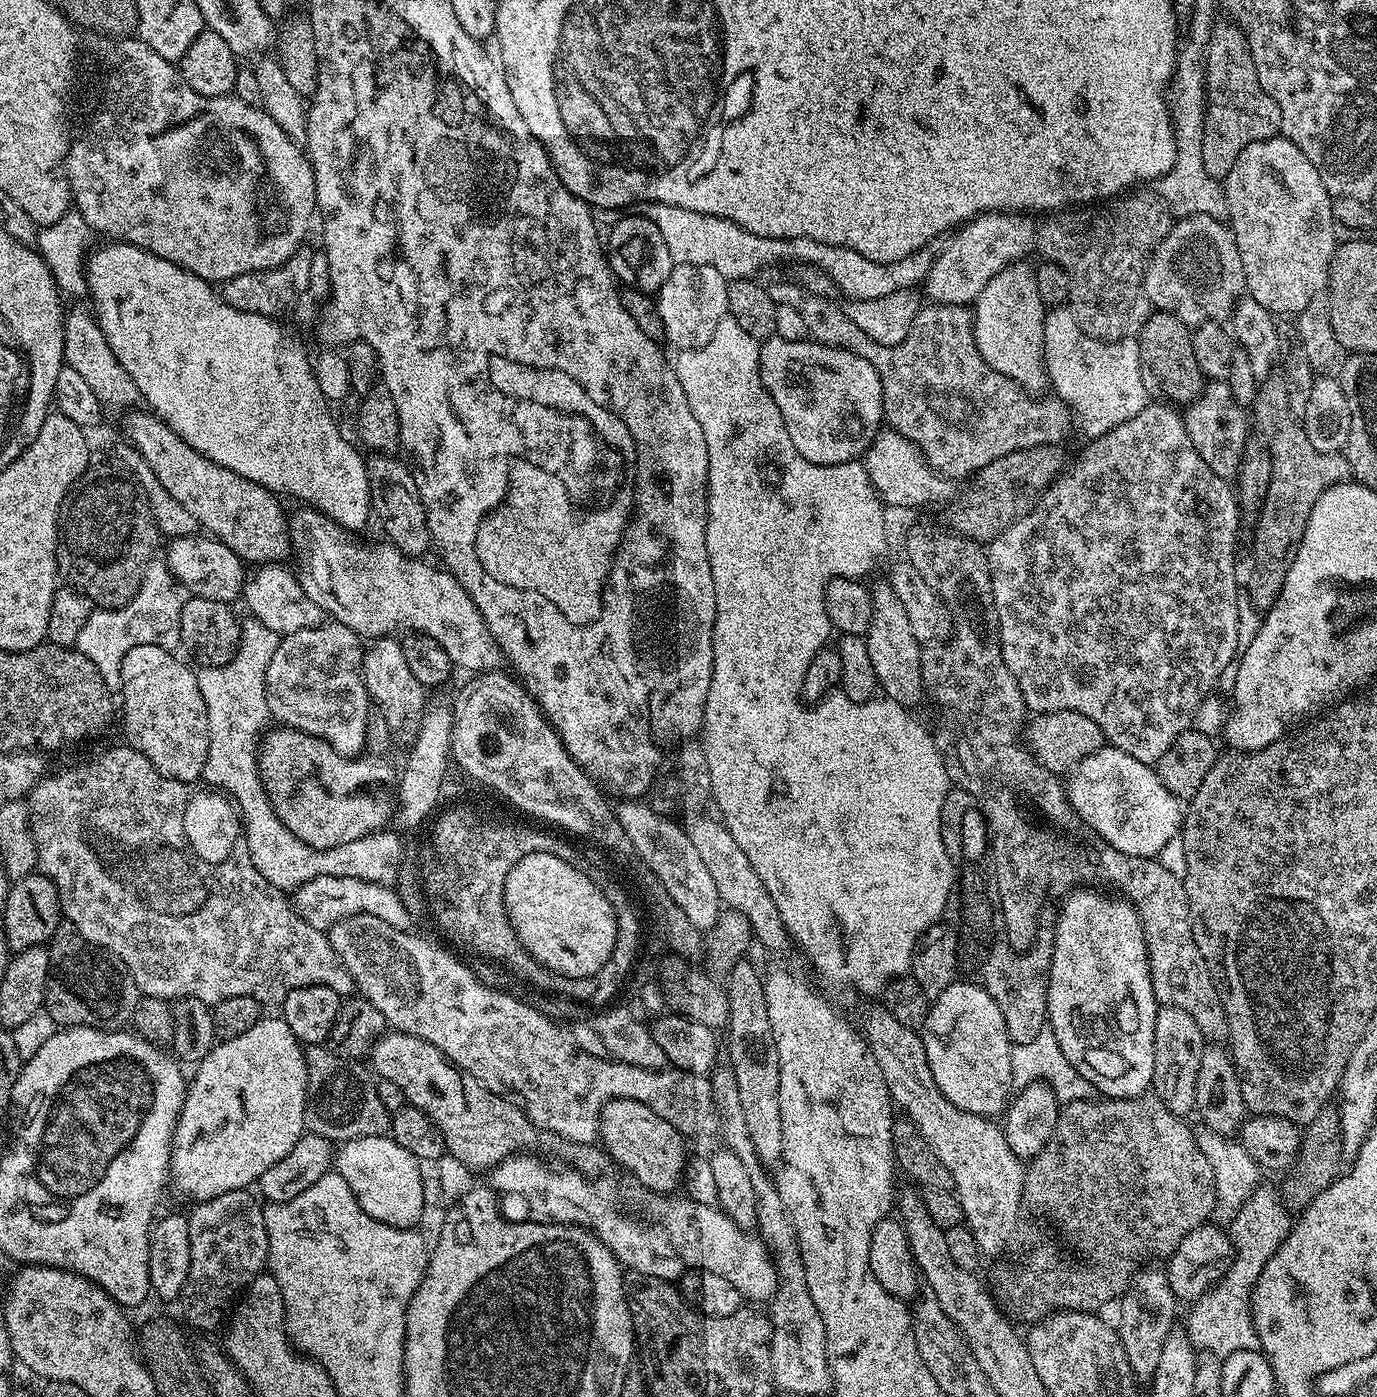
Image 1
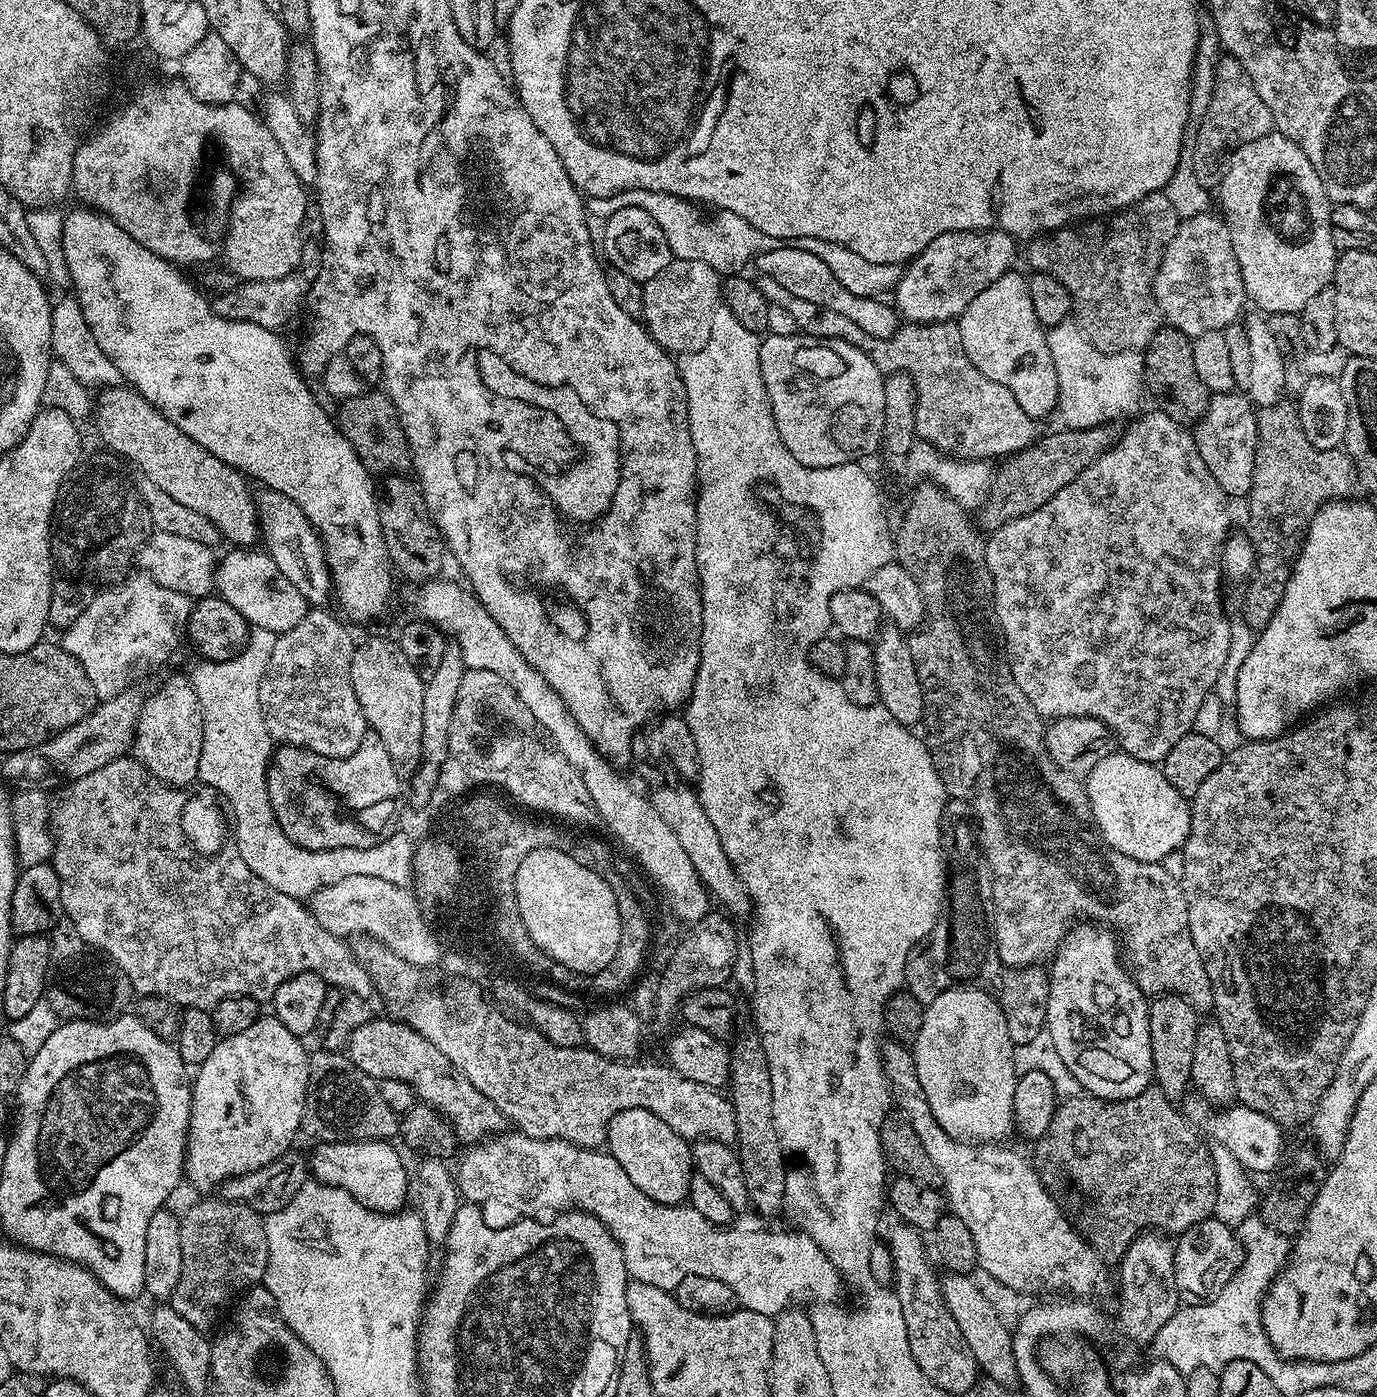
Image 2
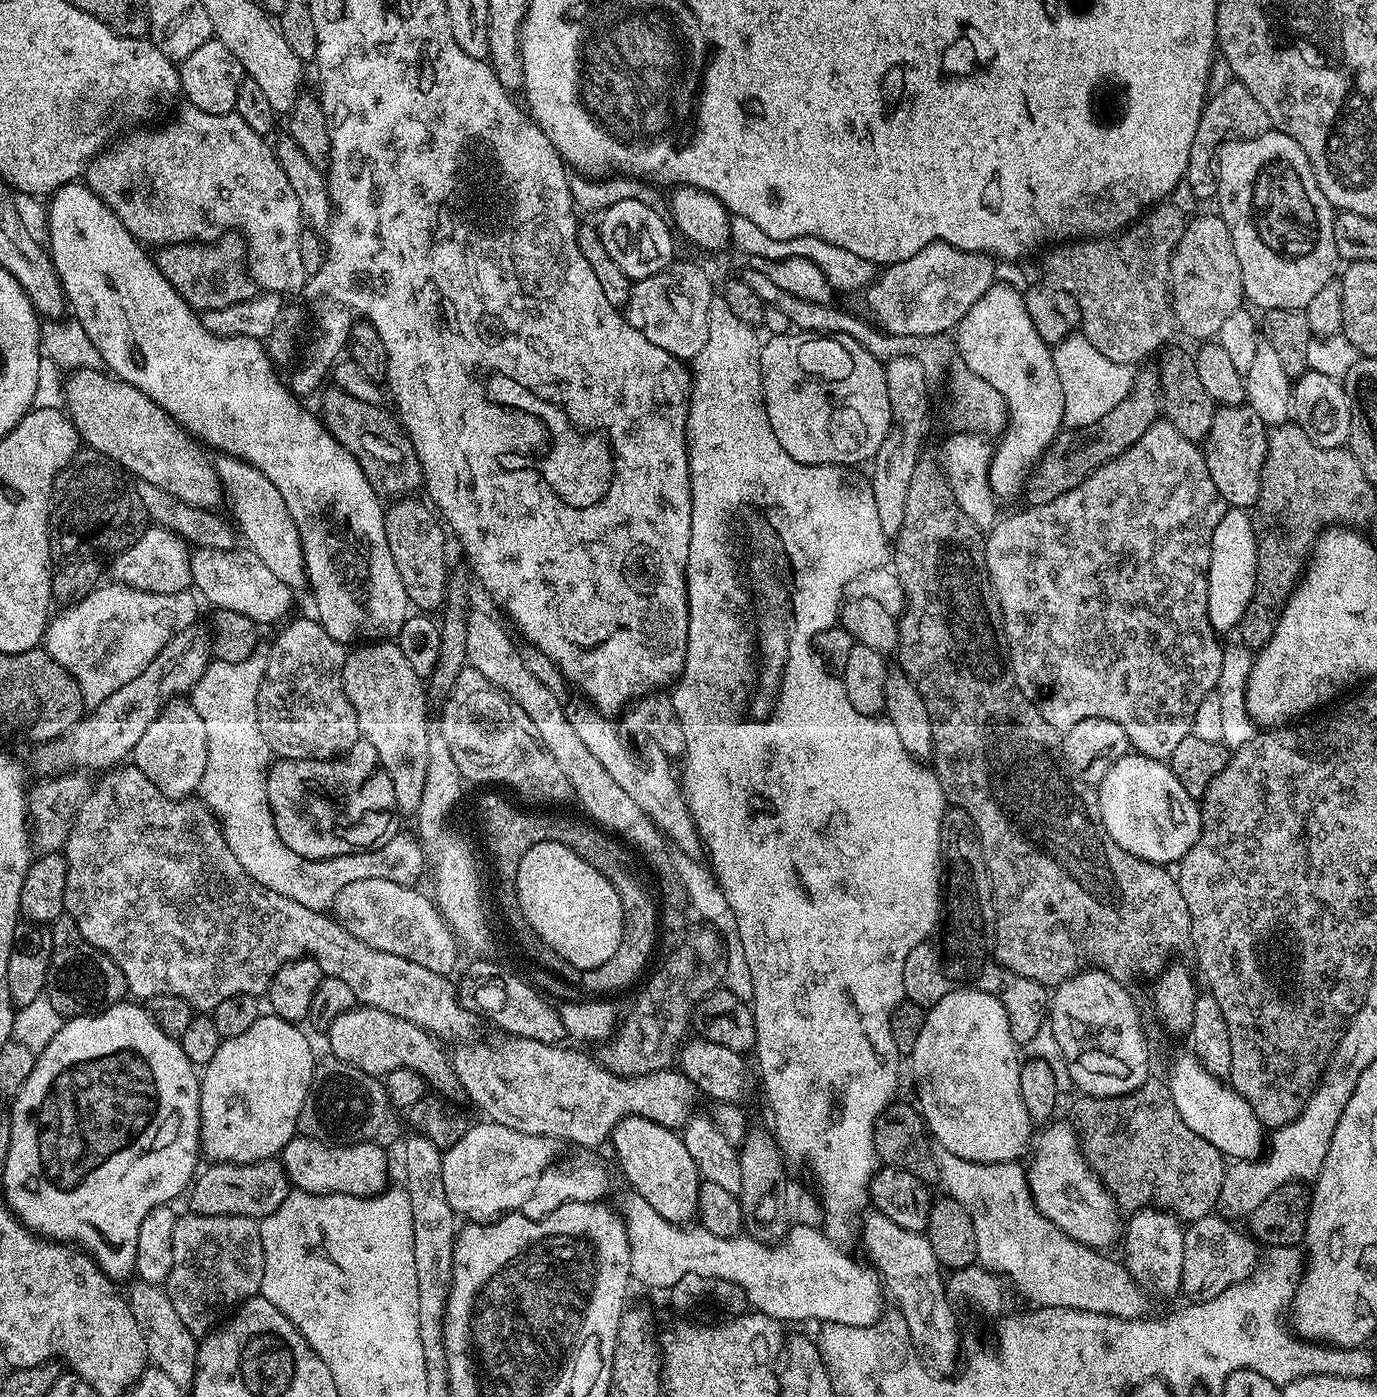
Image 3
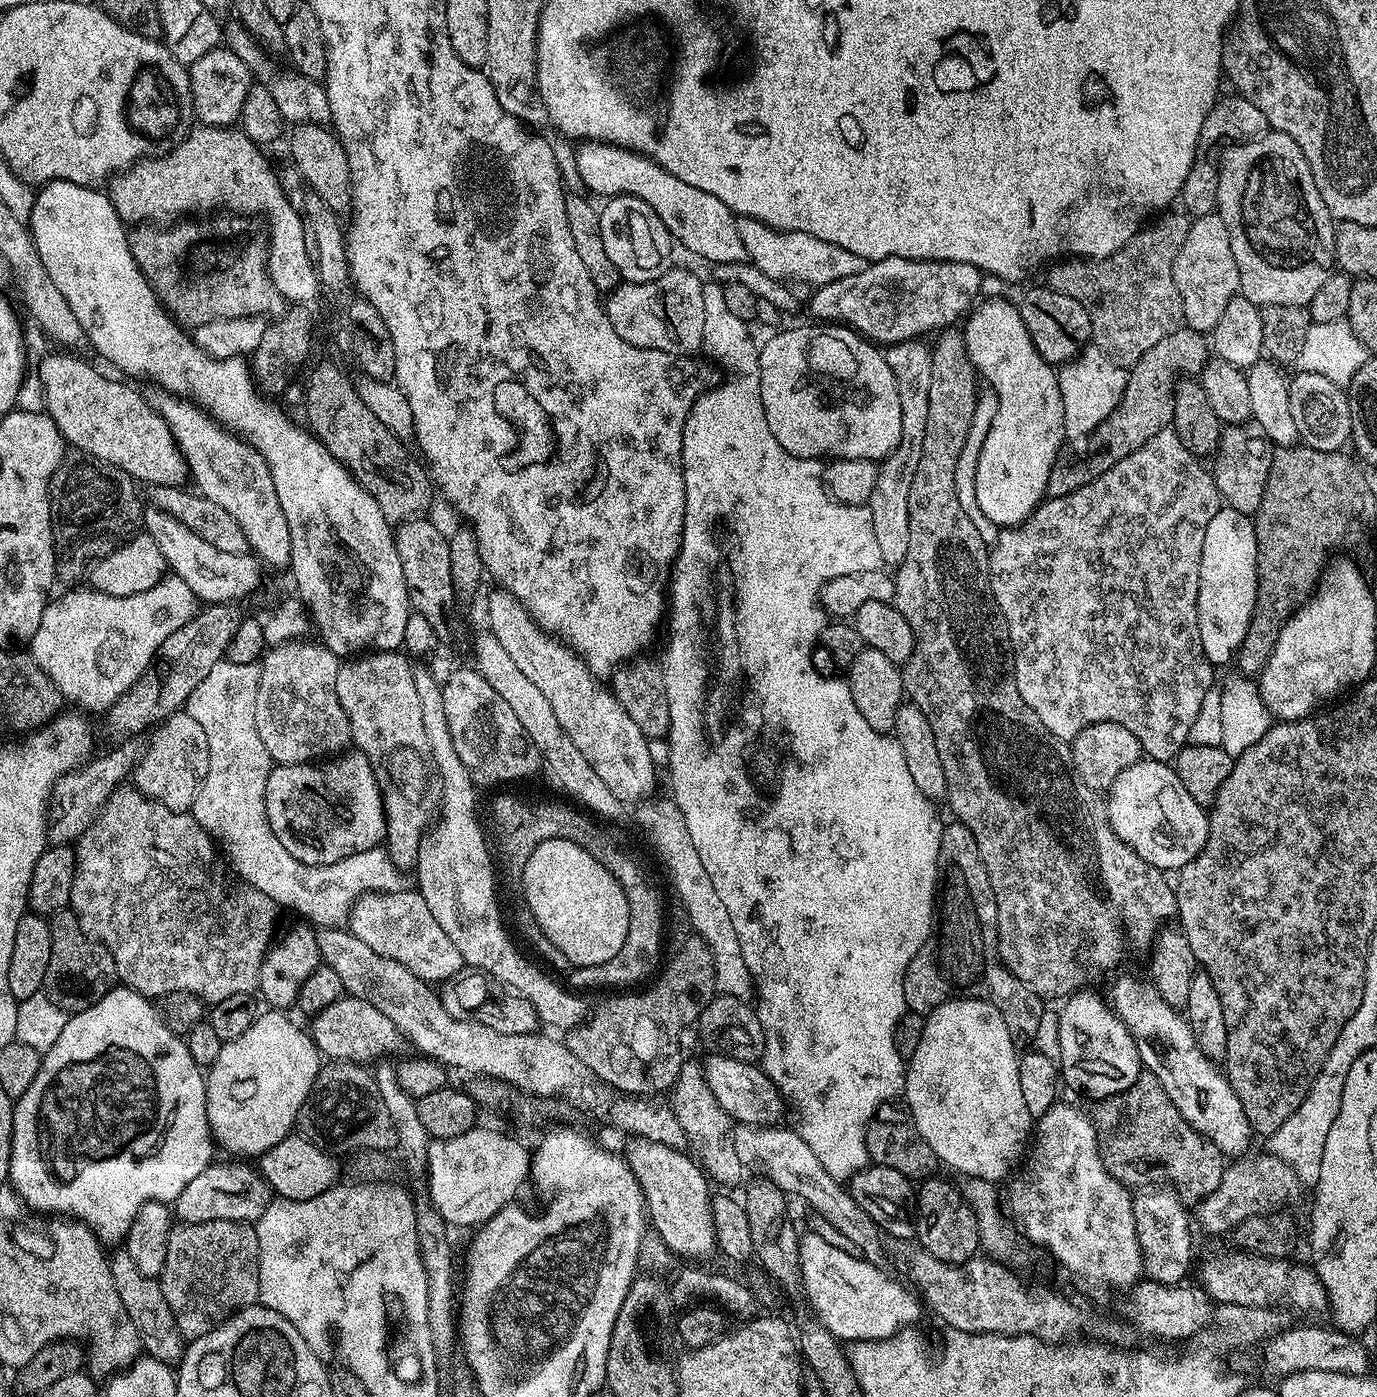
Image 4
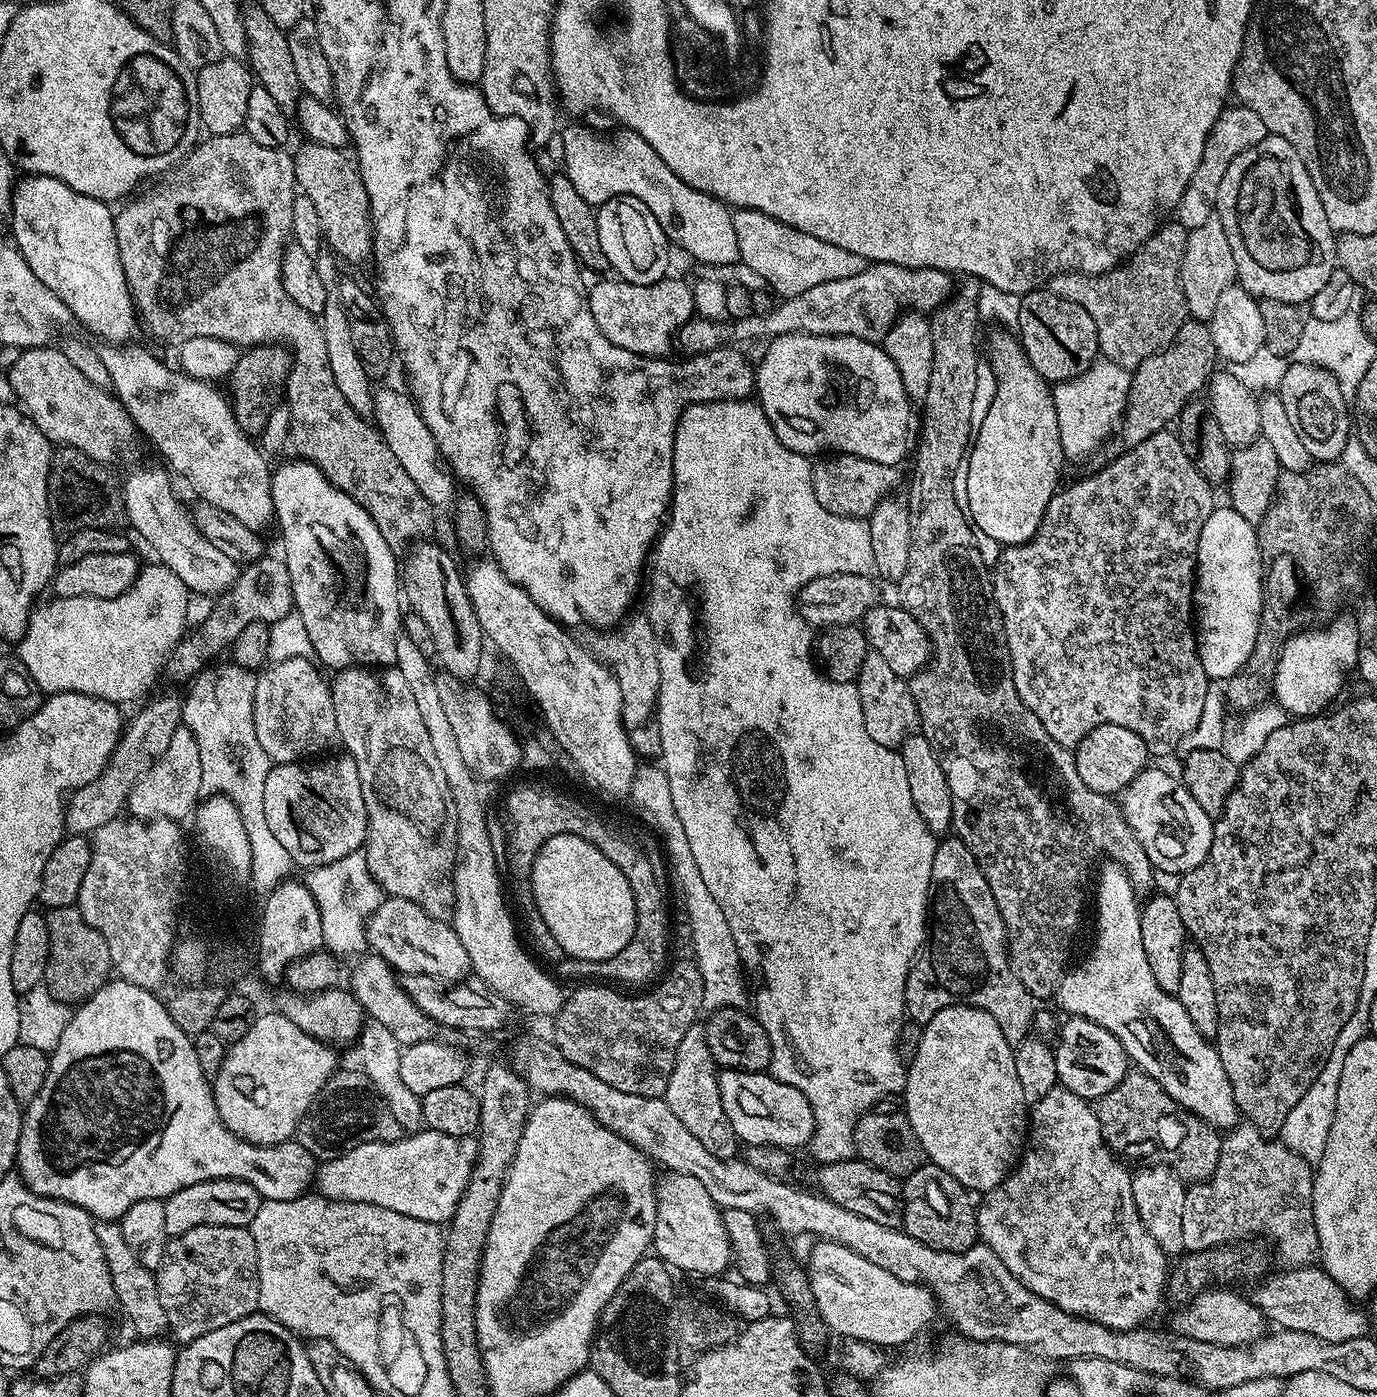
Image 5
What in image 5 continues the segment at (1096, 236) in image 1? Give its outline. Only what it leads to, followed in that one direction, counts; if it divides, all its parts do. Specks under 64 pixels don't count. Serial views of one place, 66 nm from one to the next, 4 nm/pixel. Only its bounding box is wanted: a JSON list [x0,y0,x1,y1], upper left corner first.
[1046,222,1189,370]

